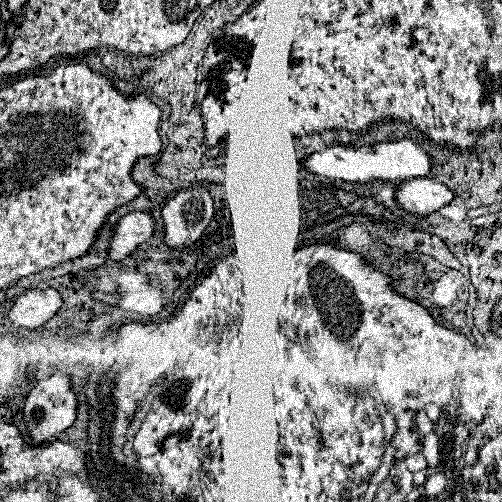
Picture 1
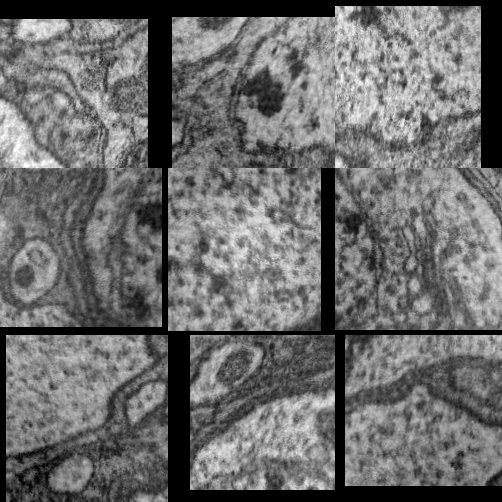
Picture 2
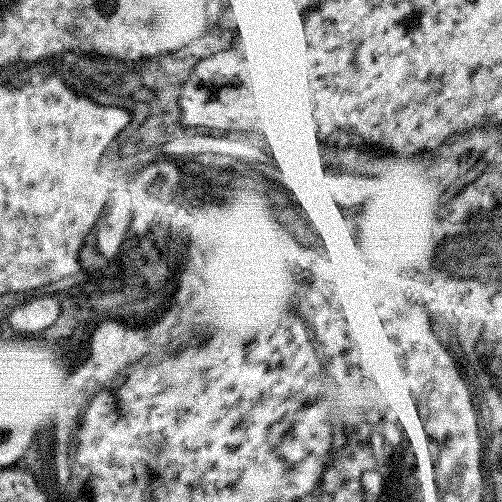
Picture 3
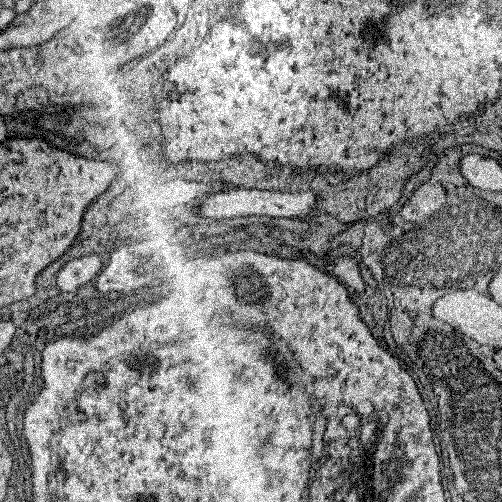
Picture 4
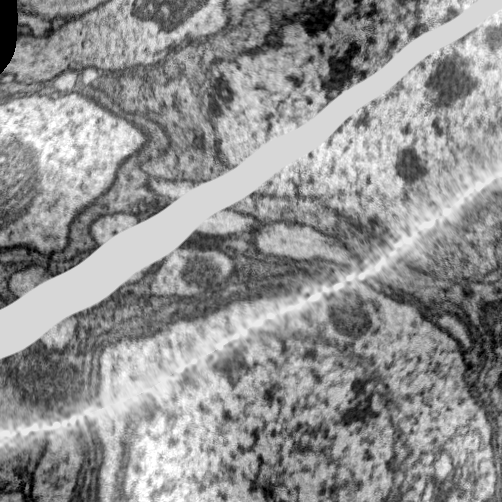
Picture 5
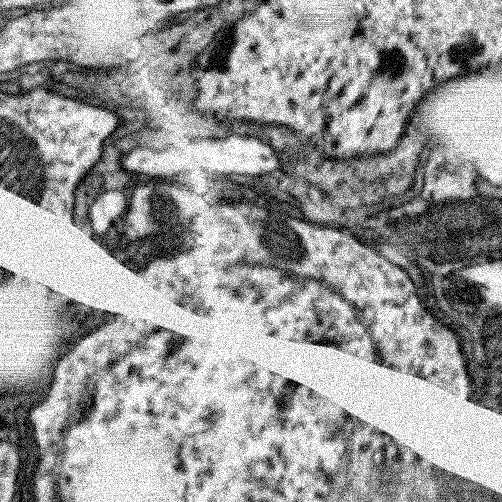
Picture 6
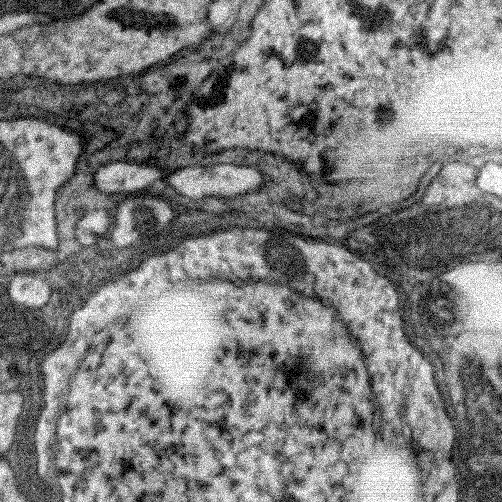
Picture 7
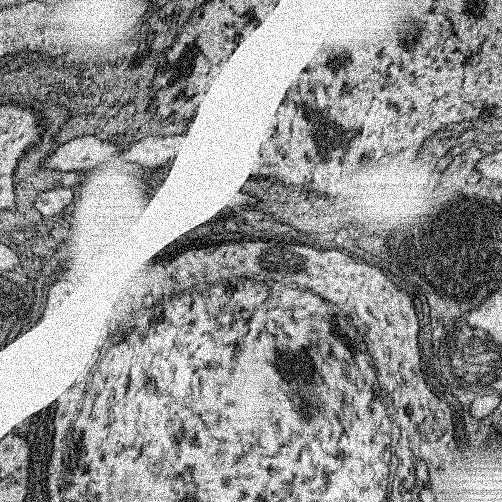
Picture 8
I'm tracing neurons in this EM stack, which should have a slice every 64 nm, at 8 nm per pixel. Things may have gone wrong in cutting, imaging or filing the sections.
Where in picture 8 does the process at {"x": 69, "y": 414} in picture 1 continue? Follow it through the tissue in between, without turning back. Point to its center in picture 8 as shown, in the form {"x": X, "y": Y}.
{"x": 5, "y": 480}

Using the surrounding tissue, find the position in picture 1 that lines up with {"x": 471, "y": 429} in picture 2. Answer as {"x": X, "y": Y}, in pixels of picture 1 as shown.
{"x": 107, "y": 109}

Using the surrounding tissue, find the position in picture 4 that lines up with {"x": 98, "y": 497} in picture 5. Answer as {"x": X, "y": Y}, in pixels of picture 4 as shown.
{"x": 25, "y": 496}

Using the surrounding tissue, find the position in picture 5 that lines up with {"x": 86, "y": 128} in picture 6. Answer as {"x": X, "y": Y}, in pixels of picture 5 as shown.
{"x": 96, "y": 143}

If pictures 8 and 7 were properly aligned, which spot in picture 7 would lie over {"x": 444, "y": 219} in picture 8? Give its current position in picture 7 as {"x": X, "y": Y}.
{"x": 426, "y": 218}

